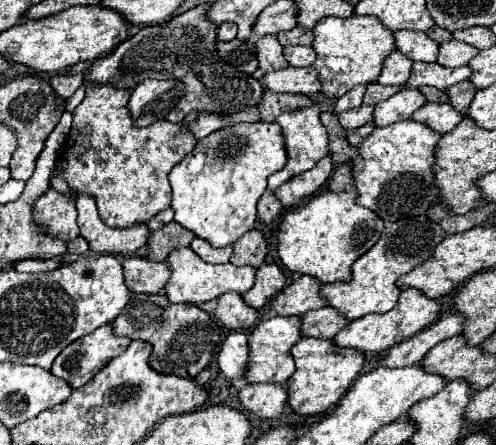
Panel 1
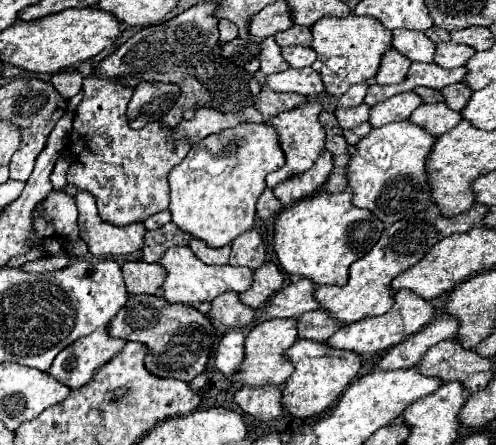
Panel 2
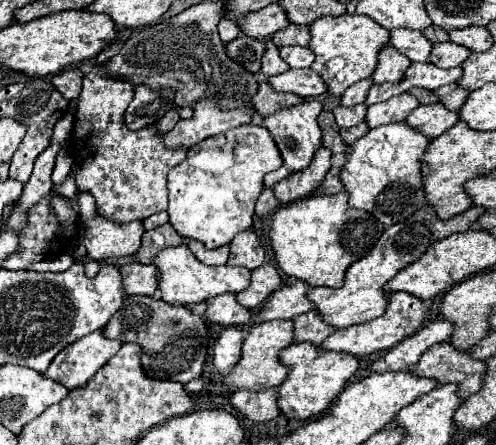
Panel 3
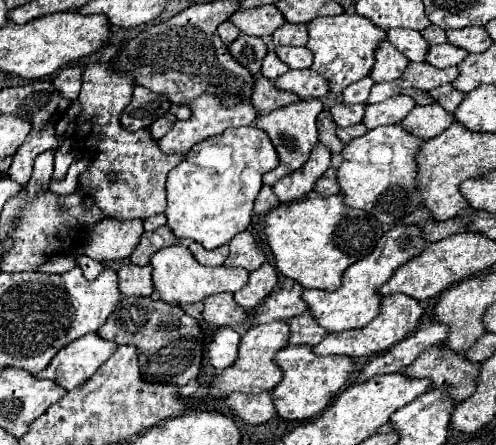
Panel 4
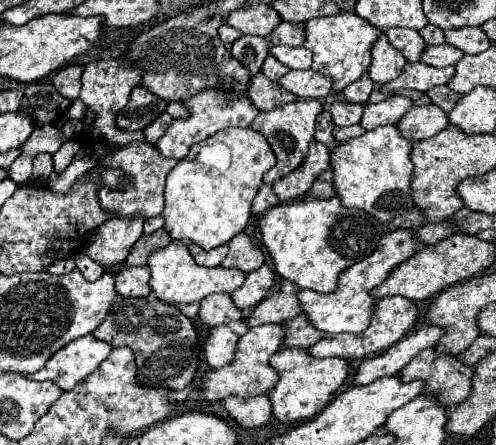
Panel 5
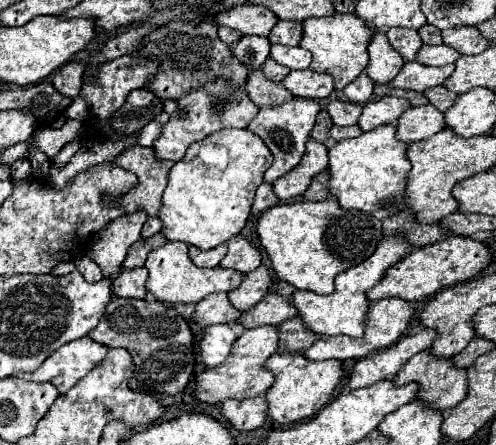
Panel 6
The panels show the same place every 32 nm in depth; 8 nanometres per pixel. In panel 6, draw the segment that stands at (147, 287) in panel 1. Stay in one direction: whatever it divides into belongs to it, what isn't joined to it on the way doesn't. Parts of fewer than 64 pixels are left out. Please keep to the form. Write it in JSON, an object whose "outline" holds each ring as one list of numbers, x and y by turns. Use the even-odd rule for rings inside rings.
{"outline":[[122,268,112,284,112,290,116,296,122,298,144,298,148,294,146,290,146,280,148,280,148,268]]}

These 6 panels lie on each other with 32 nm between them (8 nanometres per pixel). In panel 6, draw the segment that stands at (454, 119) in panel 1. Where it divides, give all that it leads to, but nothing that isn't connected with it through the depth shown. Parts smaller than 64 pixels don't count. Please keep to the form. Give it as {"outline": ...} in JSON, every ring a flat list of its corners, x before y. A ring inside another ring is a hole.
{"outline":[[426,104,426,106,418,106,418,108,408,108,398,118,396,136,398,136,398,140,404,140,410,144,410,142,426,140,444,128,446,128,444,114,436,106]]}

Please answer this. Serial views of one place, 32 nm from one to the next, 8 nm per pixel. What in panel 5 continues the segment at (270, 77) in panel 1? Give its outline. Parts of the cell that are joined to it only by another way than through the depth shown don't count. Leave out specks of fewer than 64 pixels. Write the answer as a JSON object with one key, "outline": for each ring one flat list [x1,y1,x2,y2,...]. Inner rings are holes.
{"outline":[[290,70,278,80,278,84,298,98,324,98,330,94,332,80,314,70]]}

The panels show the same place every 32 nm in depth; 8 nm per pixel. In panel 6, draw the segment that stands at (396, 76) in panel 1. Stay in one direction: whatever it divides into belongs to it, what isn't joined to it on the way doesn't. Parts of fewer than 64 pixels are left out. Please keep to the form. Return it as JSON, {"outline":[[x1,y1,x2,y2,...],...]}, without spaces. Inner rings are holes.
{"outline":[[376,30,368,52,370,52,370,64,366,68,366,74,376,84,388,84,392,78,398,76,398,72,404,66,404,58,388,44,384,32]]}

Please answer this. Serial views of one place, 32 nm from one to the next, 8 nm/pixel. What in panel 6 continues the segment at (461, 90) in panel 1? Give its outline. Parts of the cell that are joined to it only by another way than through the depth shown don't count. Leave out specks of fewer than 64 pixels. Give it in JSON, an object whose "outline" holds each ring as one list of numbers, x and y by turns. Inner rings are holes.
{"outline":[[446,86,428,88,424,94,428,96,428,100,430,100,430,104,432,104,432,106,440,108,440,112,446,112,448,108,452,108,452,104,454,104,454,102,456,102,456,98,458,98,458,94,452,94]]}

